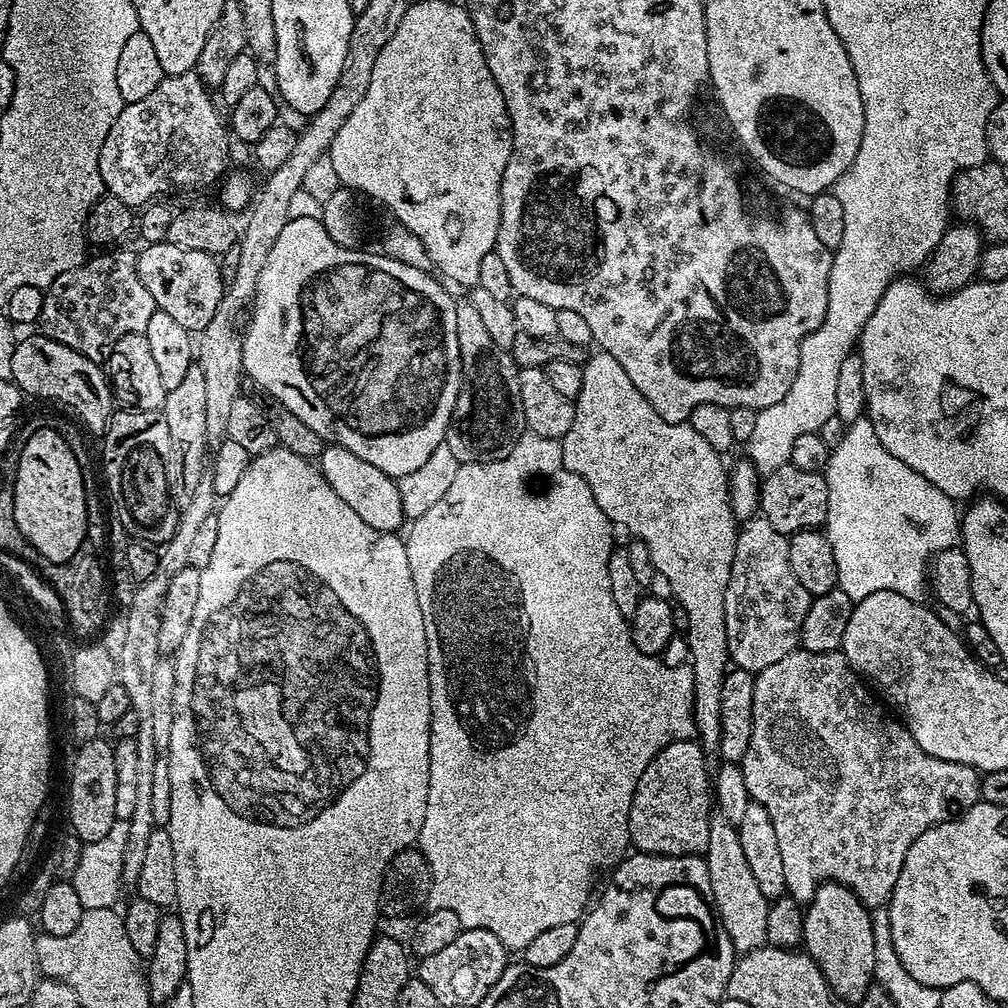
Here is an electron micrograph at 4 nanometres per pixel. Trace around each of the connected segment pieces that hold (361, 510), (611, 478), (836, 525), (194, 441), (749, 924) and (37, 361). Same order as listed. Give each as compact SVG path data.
M328 444L320 451L318 467L326 482L330 482L334 494L338 494L338 498L342 498L342 502L346 502L346 506L350 506L350 510L354 510L354 514L366 522L366 526L374 526L374 530L379 532L396 532L399 524L405 523L396 480L382 474L378 466L358 458L358 454L350 454L350 450L342 446Z
M597 351L595 354L589 355L587 362L582 367L584 369L582 390L574 401L576 406L574 422L570 426L570 430L566 430L563 440L560 441L562 462L566 466L566 470L578 474L578 478L582 478L586 482L586 486L590 486L590 494L594 494L594 502L598 502L598 506L602 506L602 514L606 514L606 518L612 521L613 525L620 527L621 524L630 535L636 536L632 538L646 546L648 557L652 559L652 565L657 572L661 572L663 577L667 577L670 581L675 603L686 609L686 614L690 618L686 639L692 655L690 667L694 678L694 702L690 706L690 711L696 722L696 736L700 747L708 754L719 753L720 731L722 730L722 682L725 672L729 671L730 668L728 643L726 642L726 586L730 582L730 570L734 566L734 550L736 549L738 531L738 521L730 506L728 468L720 461L723 460L721 453L716 452L714 446L710 446L704 441L687 422L671 424L661 418L654 410L654 406L650 406L650 402L646 402L646 398L642 398L642 394L634 386L634 382L630 382L626 370L622 370L622 366L618 366L617 360L611 354Z
M866 418L845 427L842 442L832 449L823 474L828 487L826 535L834 550L834 566L838 566L837 585L853 602L878 594L878 590L890 590L924 604L930 596L932 557L960 544L957 501L910 470L906 462L898 462L878 442Z
M192 363L182 383L166 394L162 411L166 427L170 430L170 464L174 469L174 474L169 475L168 485L173 504L182 509L190 506L190 498L194 498L198 482L202 482L206 475L206 461L210 456L210 441L206 434L206 374L202 374L199 363Z
M713 819L710 826L710 842L704 860L710 870L710 890L714 911L720 917L720 925L730 934L730 942L737 953L743 954L766 944L766 914L770 901L758 890L758 881L746 862L746 853L736 833L737 825L726 819Z
M35 334L19 341L12 359L11 381L20 387L25 397L41 396L44 400L57 400L68 408L80 412L79 423L89 432L103 433L114 411L112 385L108 382L105 369L90 358L54 342L49 336Z

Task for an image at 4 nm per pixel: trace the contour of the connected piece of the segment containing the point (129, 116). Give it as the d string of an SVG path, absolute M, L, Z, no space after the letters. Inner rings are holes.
M195 71L177 76L165 76L146 94L146 98L133 104L125 104L118 114L98 158L98 170L107 195L126 202L129 206L143 206L168 198L171 192L184 192L187 188L208 188L225 175L230 163L230 132L220 121L212 105L209 89L200 83Z

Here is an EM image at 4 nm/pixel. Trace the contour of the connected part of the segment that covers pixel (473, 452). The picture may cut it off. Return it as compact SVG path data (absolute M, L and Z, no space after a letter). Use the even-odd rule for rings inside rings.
M471 298L456 300L454 319L458 329L458 354L462 362L462 374L460 375L458 398L452 411L452 421L448 423L446 443L460 464L481 464L501 460L506 458L506 454L510 454L510 450L514 450L518 438L526 430L522 398L518 390L520 369L512 361L511 351L498 346L498 342L494 342L494 338L490 338L490 333L487 332L482 317L479 316Z

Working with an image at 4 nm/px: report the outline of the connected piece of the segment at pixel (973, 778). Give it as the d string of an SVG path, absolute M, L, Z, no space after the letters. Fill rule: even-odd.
M797 650L786 654L786 658L780 659L779 662L774 662L774 666L766 666L766 670L755 673L755 678L752 729L747 744L743 745L738 763L742 776L746 778L749 801L758 806L766 806L766 812L770 814L770 822L774 822L778 850L782 854L782 866L786 870L784 887L787 895L793 896L800 904L807 906L820 886L831 882L846 886L870 910L885 907L892 896L894 882L898 882L898 874L902 874L902 862L906 862L906 850L914 846L914 838L918 838L918 834L933 828L940 821L950 820L953 816L977 804L980 800L981 773L965 764L942 762L942 758L934 758L934 754L926 754L926 750L922 750L922 746L914 742L907 726L895 715L892 717L868 693L869 685L865 683L860 673L852 669L843 651L814 654Z

